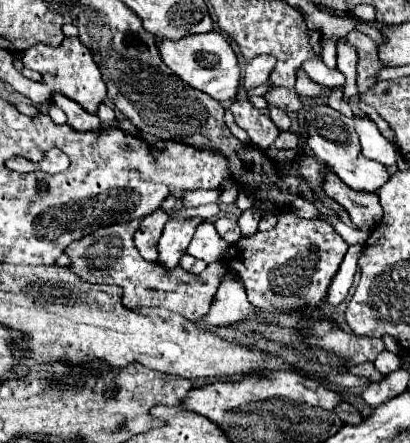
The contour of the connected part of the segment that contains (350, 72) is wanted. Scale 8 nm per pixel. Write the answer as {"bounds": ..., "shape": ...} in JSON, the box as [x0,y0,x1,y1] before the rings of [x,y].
{"bounds":[336,37,358,101],"shape":[[[340,37],[336,41],[336,57],[338,57],[338,71],[344,73],[346,83],[344,83],[344,101],[348,101],[354,93],[358,93],[356,87],[356,63],[358,55],[356,49],[346,41],[346,37]]]}

